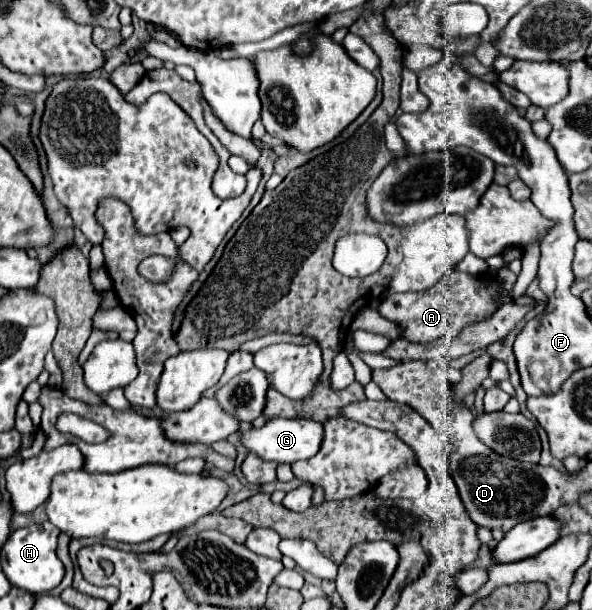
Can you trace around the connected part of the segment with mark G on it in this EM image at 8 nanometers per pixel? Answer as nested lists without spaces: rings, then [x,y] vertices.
[[[273,418],[271,422],[267,422],[261,428],[253,428],[253,430],[245,430],[241,432],[241,444],[257,454],[263,460],[273,460],[273,462],[297,462],[297,460],[307,460],[313,454],[317,454],[317,450],[321,448],[321,440],[323,440],[323,424],[315,422],[315,420],[287,420],[287,418]]]

